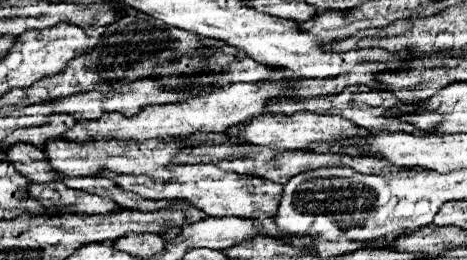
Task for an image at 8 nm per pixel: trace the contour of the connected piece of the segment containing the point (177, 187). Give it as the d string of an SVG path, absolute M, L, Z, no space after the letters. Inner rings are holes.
M171 164L167 168L171 172L171 180L163 182L161 180L161 192L159 192L159 182L153 182L149 178L141 178L141 176L125 176L125 174L113 174L103 170L97 176L105 176L111 178L117 186L121 186L123 190L129 192L137 192L145 198L183 198L189 200L193 206L201 208L207 216L239 216L239 218L253 218L259 222L259 228L263 234L269 236L285 236L281 232L277 232L275 224L273 224L273 212L277 212L277 204L281 198L281 184L273 184L269 180L261 180L257 176L241 176L235 172L225 172L221 168L217 168L215 164Z

